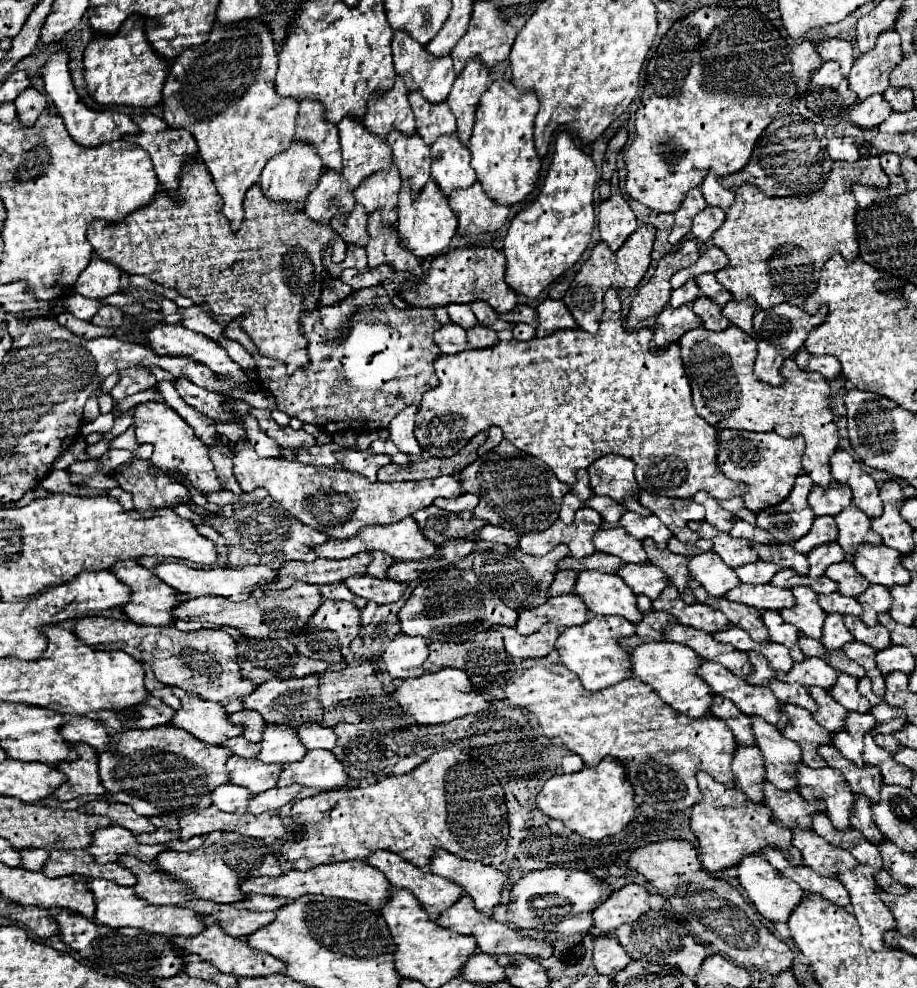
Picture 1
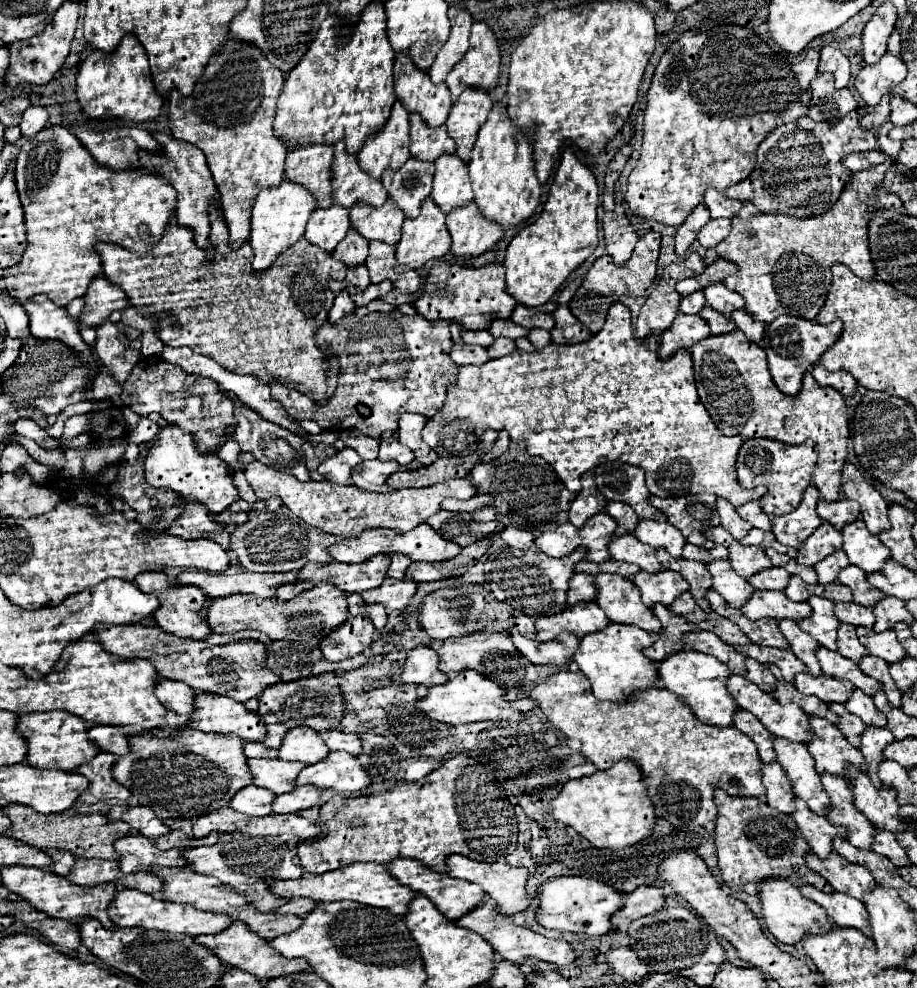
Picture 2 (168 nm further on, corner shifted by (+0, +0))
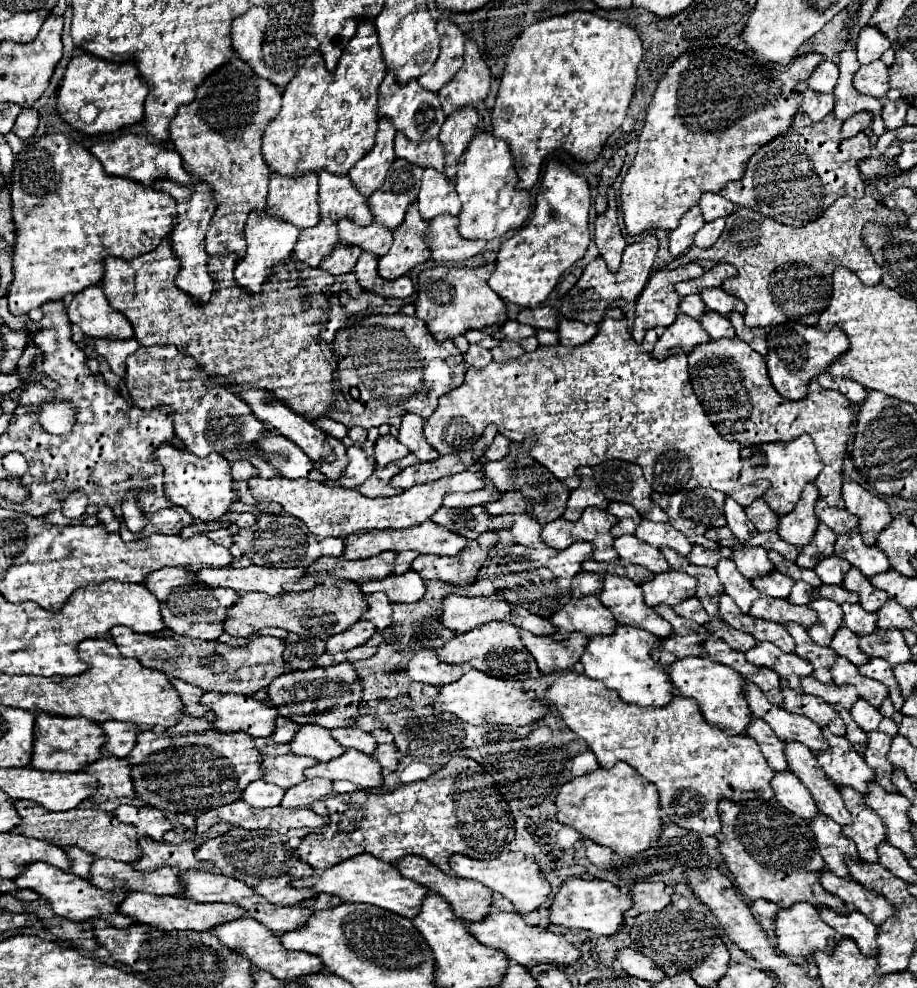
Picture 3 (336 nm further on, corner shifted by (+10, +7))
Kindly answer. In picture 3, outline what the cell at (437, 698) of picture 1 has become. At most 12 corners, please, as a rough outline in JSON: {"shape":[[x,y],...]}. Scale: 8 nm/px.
{"shape":[[468,670],[434,708],[468,724],[528,726],[548,714],[520,680]]}

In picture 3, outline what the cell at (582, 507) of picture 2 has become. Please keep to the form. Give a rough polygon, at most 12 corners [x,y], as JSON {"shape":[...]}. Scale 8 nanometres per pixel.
{"shape":[[580,466],[580,488],[570,494],[566,520],[578,520],[588,508],[608,508],[593,470]]}

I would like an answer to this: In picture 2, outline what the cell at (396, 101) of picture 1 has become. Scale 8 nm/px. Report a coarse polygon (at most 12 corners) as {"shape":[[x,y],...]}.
{"shape":[[402,101],[358,153],[380,179],[410,157],[410,123]]}

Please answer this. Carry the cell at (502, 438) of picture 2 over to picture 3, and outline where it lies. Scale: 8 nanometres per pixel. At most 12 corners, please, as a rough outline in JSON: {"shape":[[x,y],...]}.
{"shape":[[498,434],[484,452],[482,462],[508,456],[510,440]]}

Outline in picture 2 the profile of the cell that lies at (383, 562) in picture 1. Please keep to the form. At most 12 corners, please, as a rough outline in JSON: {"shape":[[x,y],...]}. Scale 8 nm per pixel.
{"shape":[[390,555],[388,577],[402,579],[410,563],[404,555]]}

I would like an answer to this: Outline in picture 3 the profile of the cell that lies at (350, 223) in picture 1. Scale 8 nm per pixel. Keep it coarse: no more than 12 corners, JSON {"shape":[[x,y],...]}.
{"shape":[[336,246],[320,264],[322,270],[340,276],[354,270],[360,248]]}

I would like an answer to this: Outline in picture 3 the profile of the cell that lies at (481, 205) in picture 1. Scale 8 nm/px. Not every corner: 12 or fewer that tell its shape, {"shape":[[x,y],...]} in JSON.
{"shape":[[456,216],[428,222],[426,244],[436,262],[462,262],[484,240],[460,238]]}

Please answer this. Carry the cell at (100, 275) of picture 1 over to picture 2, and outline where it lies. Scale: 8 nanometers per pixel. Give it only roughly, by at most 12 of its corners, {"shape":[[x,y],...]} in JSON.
{"shape":[[104,275],[84,295],[80,323],[98,327],[114,309],[126,307],[126,293]]}

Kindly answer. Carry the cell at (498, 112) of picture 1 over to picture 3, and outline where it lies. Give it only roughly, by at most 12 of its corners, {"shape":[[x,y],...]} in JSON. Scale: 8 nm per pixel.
{"shape":[[478,134],[462,154],[458,232],[494,240],[520,228],[530,194],[510,148]]}

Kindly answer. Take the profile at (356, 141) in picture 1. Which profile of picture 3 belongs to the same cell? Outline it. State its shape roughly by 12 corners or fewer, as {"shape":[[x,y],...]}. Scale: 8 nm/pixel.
{"shape":[[322,170],[322,220],[372,224],[368,200],[346,176]]}

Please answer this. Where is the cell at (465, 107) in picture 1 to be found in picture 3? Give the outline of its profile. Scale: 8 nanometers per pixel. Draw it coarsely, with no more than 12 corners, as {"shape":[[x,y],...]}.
{"shape":[[460,108],[446,118],[438,138],[446,154],[444,174],[478,130],[478,112]]}

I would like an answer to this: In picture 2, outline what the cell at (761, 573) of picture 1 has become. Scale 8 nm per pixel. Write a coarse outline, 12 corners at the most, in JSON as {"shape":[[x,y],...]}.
{"shape":[[768,567],[748,577],[754,589],[782,591],[790,573]]}

